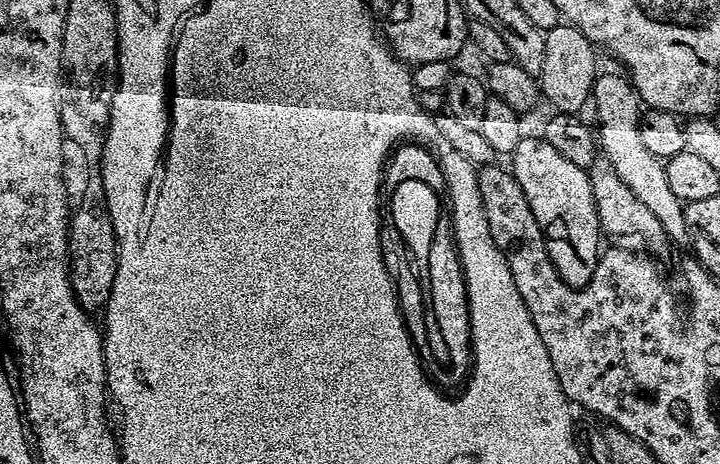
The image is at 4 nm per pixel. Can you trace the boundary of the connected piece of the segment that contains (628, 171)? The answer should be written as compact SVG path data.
M604 74L597 75L592 85L592 107L596 110L598 124L598 138L601 151L605 152L605 159L613 170L622 178L640 202L649 207L650 212L662 222L665 235L669 241L678 246L689 245L688 227L685 222L683 201L677 198L670 188L669 179L666 178L665 163L650 154L641 138L640 117L642 115L642 102L633 88L631 81L625 75Z

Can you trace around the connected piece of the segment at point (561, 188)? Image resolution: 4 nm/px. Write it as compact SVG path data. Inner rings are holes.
M525 135L510 154L510 171L538 218L538 226L544 231L546 250L561 278L571 288L582 288L590 283L596 264L602 255L600 219L596 213L592 177L585 169L558 154L550 142L539 135Z

